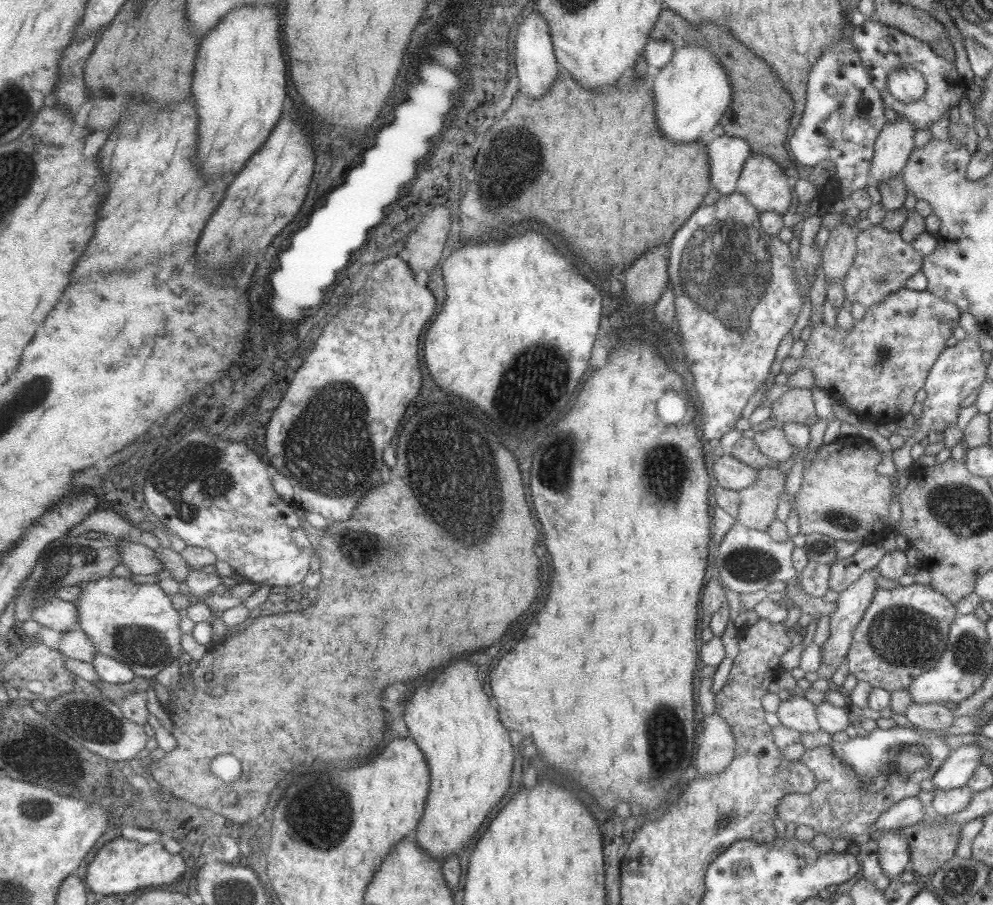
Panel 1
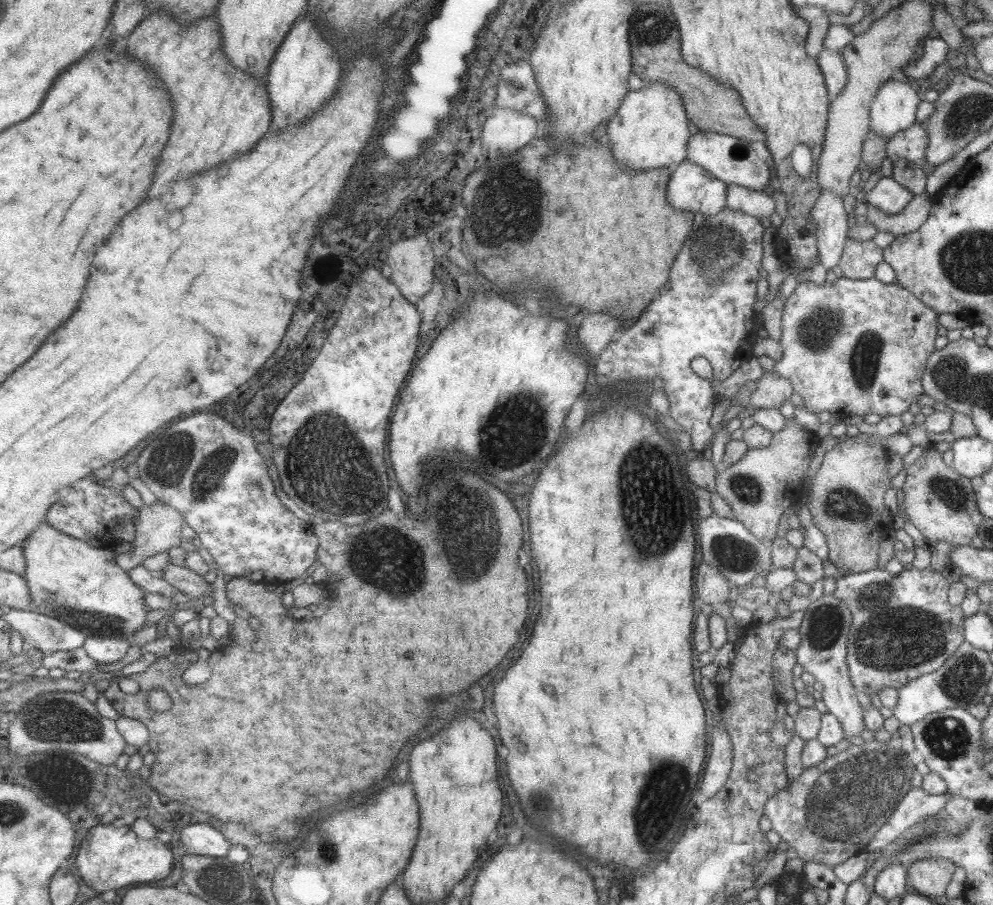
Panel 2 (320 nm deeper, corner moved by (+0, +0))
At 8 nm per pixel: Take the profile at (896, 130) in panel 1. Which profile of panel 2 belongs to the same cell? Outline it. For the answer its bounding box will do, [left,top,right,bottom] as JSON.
[869,75,921,140]

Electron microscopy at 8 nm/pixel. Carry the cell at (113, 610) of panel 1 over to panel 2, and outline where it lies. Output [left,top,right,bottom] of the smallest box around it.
[23,521,150,642]

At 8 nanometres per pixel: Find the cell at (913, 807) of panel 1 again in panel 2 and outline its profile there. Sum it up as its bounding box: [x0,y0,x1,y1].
[865,787,951,856]

